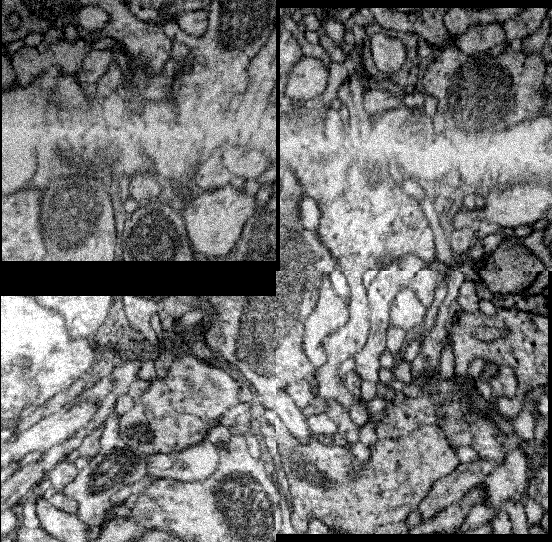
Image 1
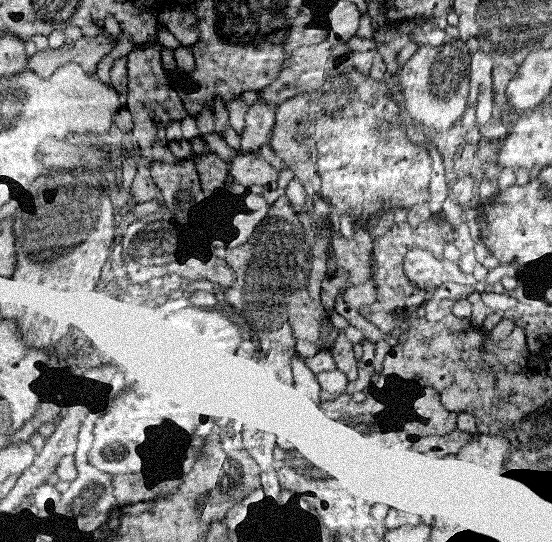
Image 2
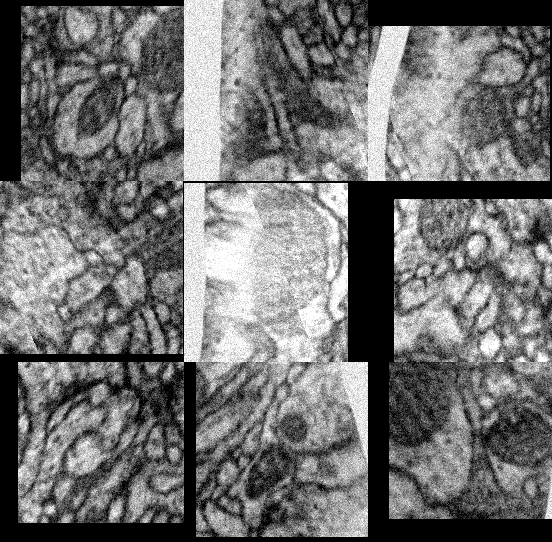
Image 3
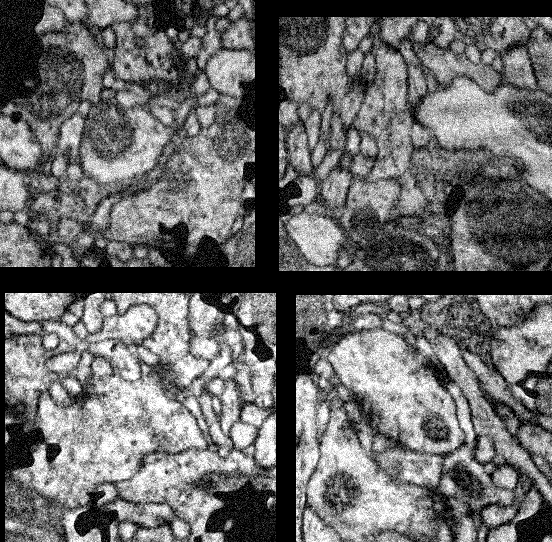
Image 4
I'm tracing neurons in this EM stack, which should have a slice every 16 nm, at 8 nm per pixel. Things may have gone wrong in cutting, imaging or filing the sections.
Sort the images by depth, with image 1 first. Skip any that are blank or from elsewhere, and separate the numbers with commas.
1, 3, 2, 4

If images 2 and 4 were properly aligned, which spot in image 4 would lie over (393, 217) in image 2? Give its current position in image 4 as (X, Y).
(150, 254)

